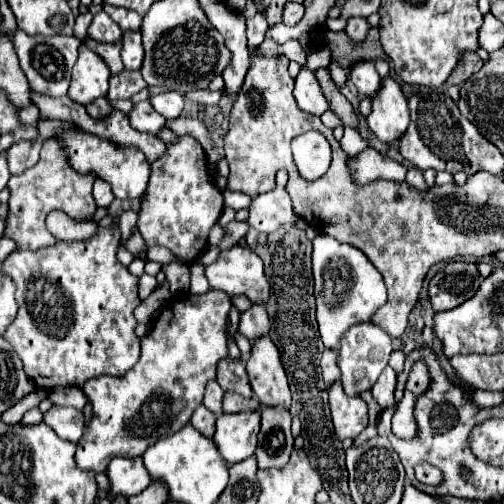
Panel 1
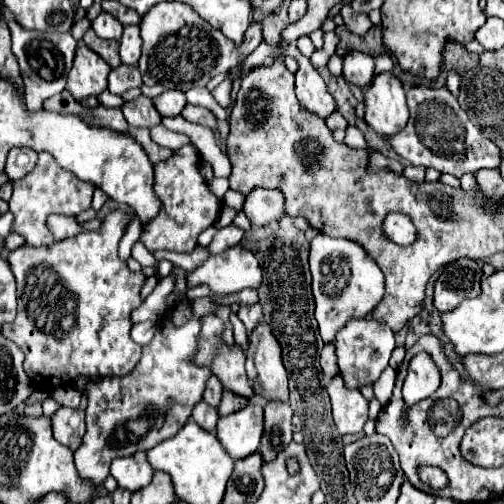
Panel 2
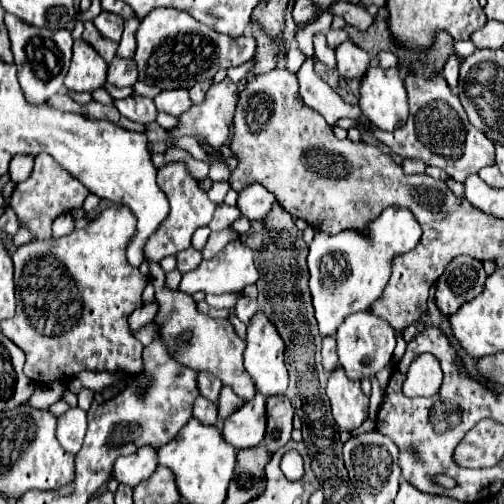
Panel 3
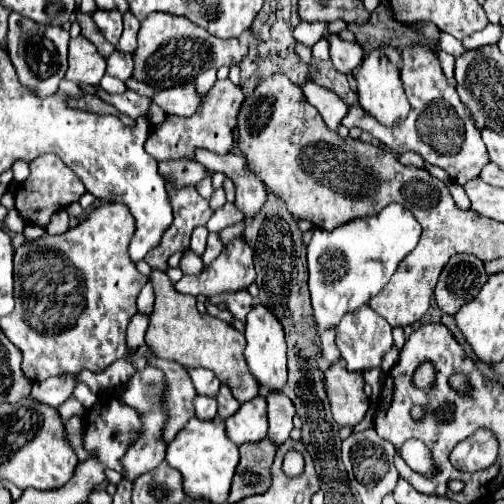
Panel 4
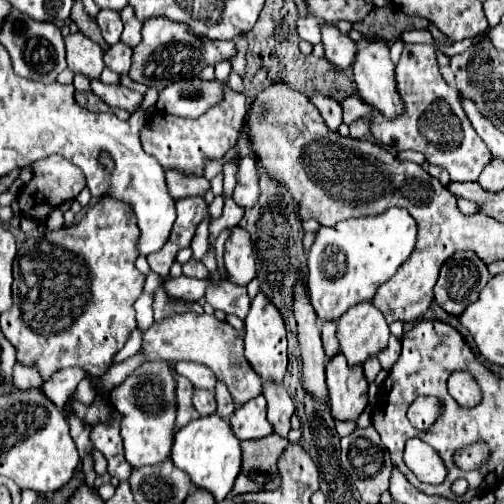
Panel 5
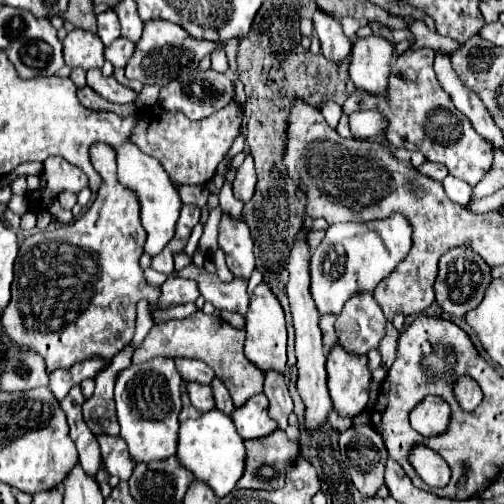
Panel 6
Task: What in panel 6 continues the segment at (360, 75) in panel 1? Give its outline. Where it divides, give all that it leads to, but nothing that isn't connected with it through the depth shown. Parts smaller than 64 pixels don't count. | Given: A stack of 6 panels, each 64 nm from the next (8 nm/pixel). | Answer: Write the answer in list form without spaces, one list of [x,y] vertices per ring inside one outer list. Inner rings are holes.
[[[316,8],[316,12],[314,12],[314,32],[318,34],[322,54],[328,60],[342,62],[350,56],[352,42],[344,36],[342,26],[334,16],[330,16],[330,14]]]

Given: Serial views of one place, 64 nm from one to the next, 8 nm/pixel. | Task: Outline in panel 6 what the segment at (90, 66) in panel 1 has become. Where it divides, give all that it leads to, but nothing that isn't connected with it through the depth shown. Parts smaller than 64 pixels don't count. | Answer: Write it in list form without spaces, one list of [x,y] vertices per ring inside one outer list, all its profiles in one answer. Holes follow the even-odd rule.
[[[74,28],[68,32],[68,36],[62,40],[62,52],[64,52],[64,62],[70,68],[102,68],[104,64],[104,44],[98,40],[96,34],[84,32],[80,28]]]

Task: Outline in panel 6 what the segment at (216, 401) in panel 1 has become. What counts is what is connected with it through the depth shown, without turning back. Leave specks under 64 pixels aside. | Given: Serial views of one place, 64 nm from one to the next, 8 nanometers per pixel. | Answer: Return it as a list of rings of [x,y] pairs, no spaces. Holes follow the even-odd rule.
[[[176,358],[174,362],[176,362],[176,368],[180,370],[180,374],[186,382],[210,384],[214,378],[212,368],[200,360],[196,360],[196,358]]]

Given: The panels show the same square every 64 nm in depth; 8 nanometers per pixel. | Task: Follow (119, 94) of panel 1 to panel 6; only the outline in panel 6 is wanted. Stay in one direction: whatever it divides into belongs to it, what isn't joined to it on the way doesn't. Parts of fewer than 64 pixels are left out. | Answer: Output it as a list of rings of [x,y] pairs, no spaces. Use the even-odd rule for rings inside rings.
[[[118,38],[114,40],[114,44],[110,44],[104,52],[104,58],[110,60],[114,64],[114,68],[124,68],[128,58],[134,54],[134,42],[130,42],[128,38]]]

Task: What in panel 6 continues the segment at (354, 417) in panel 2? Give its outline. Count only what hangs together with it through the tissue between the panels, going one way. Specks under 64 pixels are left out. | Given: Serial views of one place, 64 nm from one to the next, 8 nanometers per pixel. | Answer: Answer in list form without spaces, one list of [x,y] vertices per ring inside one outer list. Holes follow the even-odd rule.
[[[340,344],[328,352],[328,390],[334,408],[348,418],[360,414],[368,404],[370,368],[368,356],[348,356]]]

